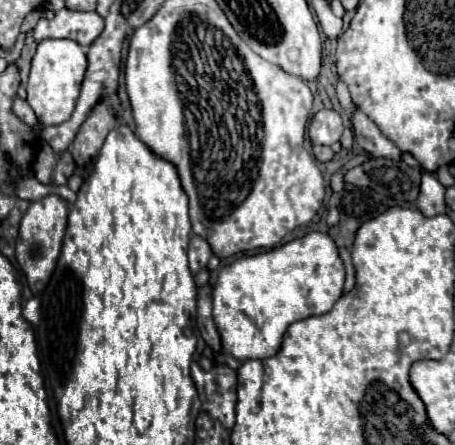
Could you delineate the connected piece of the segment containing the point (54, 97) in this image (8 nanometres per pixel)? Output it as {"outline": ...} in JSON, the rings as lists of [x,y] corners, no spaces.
{"outline":[[[42,39],[38,43],[38,49],[32,59],[30,79],[26,85],[26,91],[28,91],[26,101],[38,117],[38,127],[32,127],[36,137],[40,137],[44,127],[60,125],[70,119],[78,93],[80,93],[80,87],[82,87],[86,63],[88,63],[86,51],[72,39]]]}

